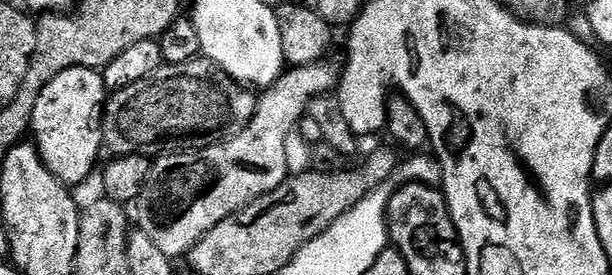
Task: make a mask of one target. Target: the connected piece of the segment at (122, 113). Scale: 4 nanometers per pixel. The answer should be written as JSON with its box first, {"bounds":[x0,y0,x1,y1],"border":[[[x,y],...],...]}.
{"bounds":[103,58,258,158],"border":[[[207,58],[164,64],[150,78],[142,78],[134,86],[117,88],[107,97],[103,151],[112,158],[159,158],[218,144],[229,136],[237,136],[252,121],[258,110],[255,95],[251,87],[239,84]]]}

